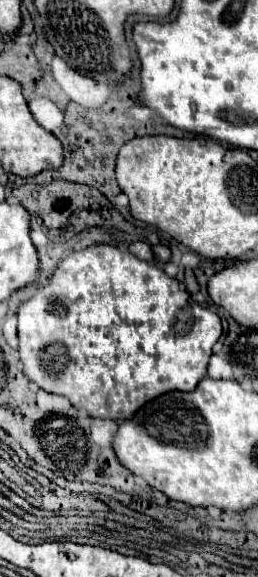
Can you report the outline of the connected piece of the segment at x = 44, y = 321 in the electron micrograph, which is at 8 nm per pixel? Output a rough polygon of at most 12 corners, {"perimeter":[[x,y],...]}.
{"perimeter":[[112,245],[18,309],[24,375],[130,419],[206,377],[220,317]]}

